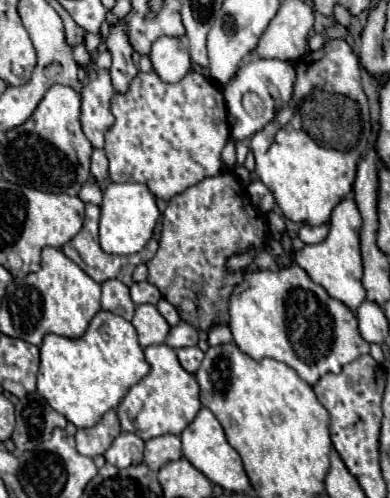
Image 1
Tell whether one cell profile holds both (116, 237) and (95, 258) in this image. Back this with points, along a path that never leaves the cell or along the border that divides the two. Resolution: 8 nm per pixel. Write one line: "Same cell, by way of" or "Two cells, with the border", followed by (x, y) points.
Two cells, with the border (99, 205), (101, 210), (99, 243), (104, 252), (117, 255), (137, 254), (153, 239)

